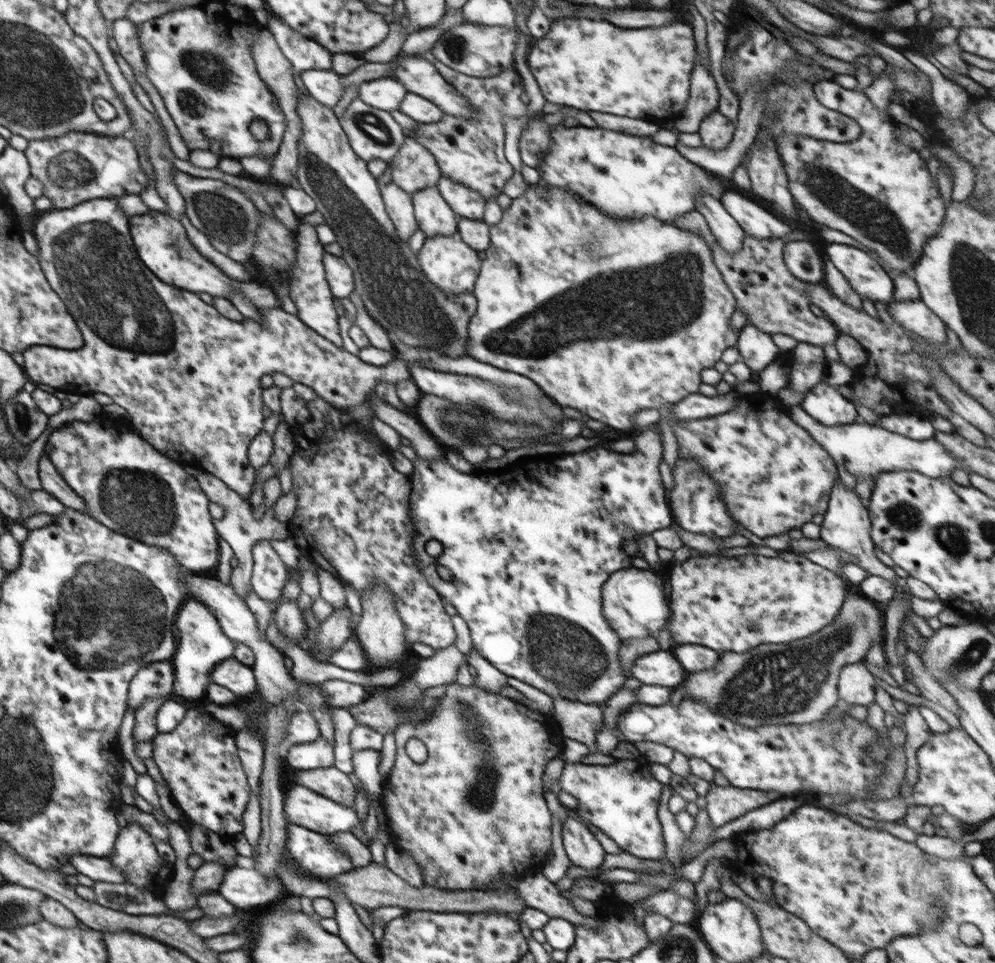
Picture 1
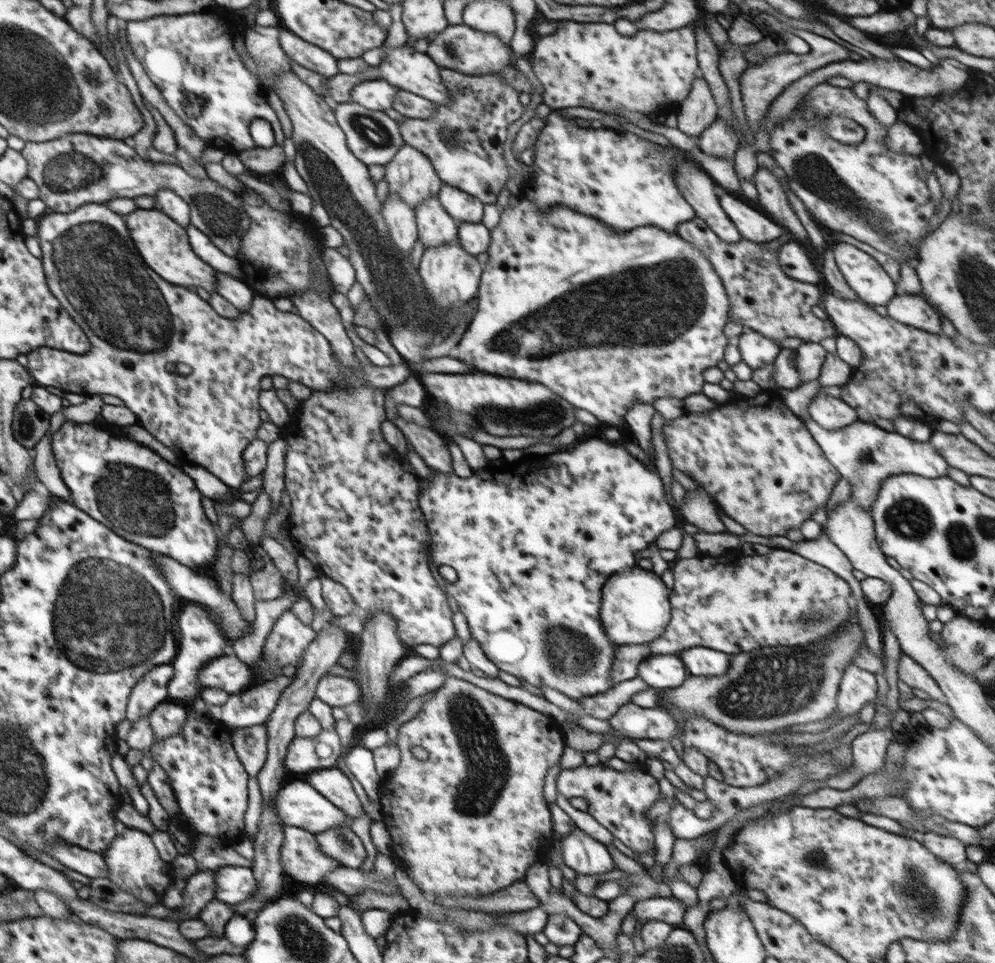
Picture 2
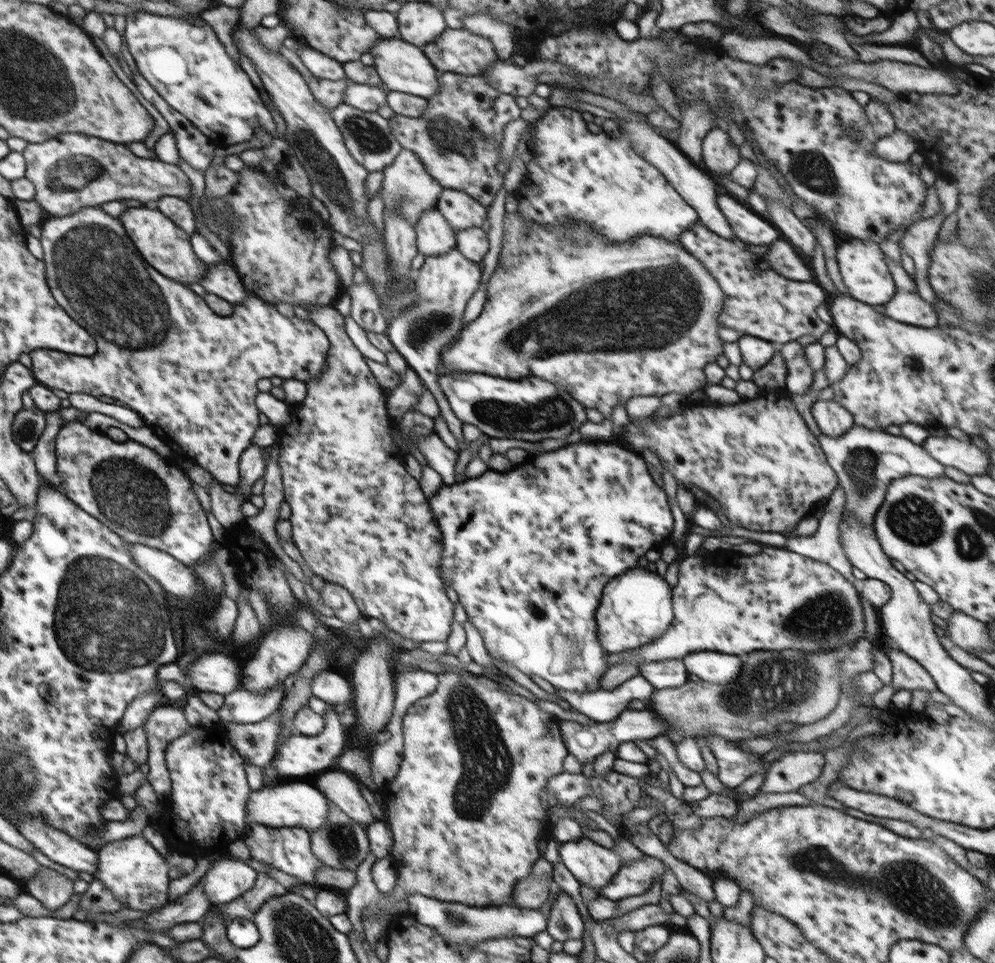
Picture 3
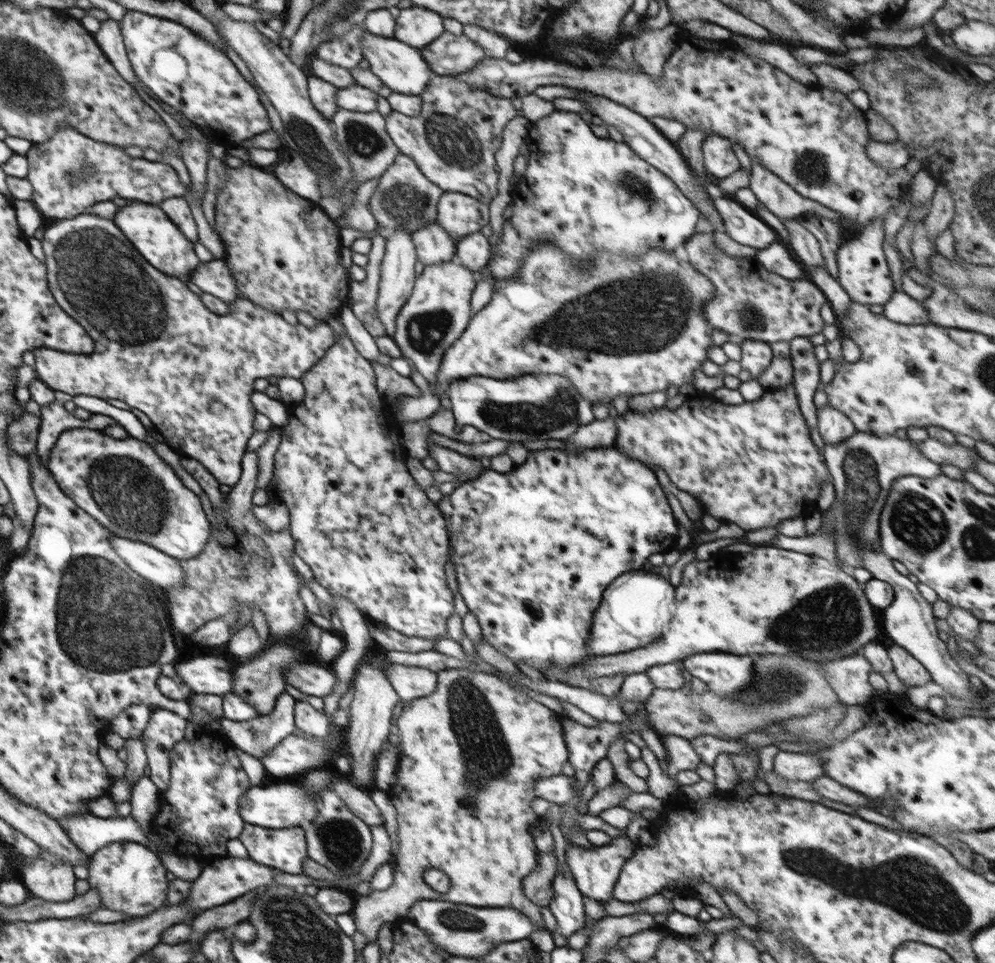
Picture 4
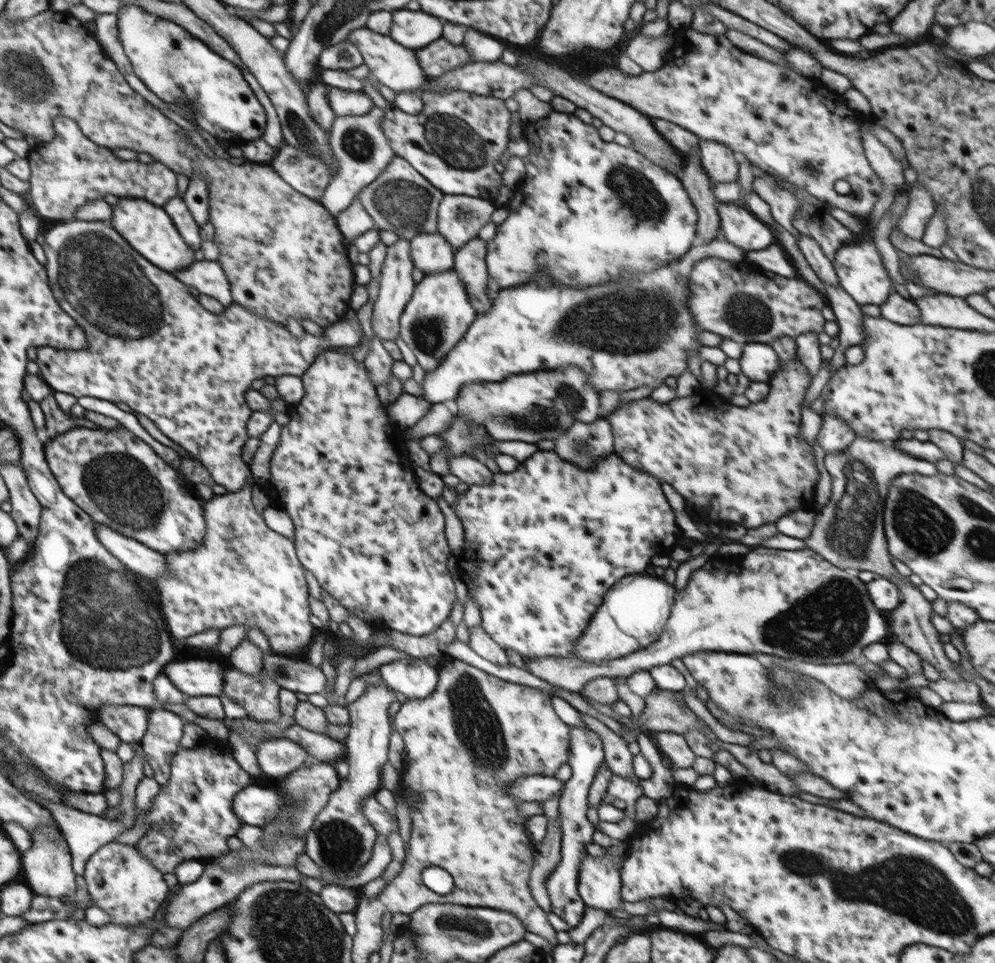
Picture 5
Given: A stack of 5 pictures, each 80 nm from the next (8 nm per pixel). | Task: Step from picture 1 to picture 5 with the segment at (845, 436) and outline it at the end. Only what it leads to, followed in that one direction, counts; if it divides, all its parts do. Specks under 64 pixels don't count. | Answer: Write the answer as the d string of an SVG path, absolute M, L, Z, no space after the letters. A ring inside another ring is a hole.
M856 435L842 452L826 454L824 466L833 481L832 497L822 510L817 510L818 516L812 533L803 539L806 547L812 548L816 555L840 569L868 570L877 577L888 579L893 576L909 581L908 577L898 573L888 554L883 502L887 499L892 480L899 473L934 476L938 473L935 463L901 455L894 440L870 440Z

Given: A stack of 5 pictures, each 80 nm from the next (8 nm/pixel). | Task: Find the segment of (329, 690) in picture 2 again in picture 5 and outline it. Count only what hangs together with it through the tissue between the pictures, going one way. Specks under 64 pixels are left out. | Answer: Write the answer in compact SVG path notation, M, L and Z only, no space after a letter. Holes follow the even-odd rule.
M270 654L263 657L263 668L281 688L302 694L325 694L326 675L322 669L306 661L295 661L288 656Z

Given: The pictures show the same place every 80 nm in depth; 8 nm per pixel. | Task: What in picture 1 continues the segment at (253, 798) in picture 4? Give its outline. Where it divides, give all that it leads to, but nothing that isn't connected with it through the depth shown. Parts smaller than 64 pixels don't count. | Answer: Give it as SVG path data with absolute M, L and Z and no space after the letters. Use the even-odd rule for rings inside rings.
M304 785L286 786L283 809L289 824L320 834L348 832L359 823L354 808L338 804Z

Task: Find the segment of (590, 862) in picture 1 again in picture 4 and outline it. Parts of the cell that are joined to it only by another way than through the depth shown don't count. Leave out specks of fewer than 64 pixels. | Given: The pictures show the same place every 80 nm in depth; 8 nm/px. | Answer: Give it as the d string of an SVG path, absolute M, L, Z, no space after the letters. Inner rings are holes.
M626 835L619 837L616 842L611 842L609 845L593 846L592 848L573 845L571 848L566 848L568 868L573 874L578 890L584 896L589 896L592 900L597 900L599 903L612 900L613 890L616 886L616 881L619 879L621 868L635 853L635 849L637 849L636 844Z

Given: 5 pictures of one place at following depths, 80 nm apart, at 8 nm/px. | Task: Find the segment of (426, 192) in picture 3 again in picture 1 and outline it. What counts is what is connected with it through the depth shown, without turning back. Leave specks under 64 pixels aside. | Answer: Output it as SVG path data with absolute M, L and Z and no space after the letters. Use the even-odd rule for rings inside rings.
M405 136L404 144L389 163L391 182L411 197L423 188L437 186L442 175L436 159L428 149L408 136Z

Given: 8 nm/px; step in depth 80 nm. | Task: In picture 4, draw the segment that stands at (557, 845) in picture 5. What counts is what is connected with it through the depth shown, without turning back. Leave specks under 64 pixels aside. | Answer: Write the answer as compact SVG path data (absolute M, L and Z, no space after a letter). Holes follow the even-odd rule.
M548 851L538 852L537 863L533 871L523 878L524 894L539 907L549 906L554 891L552 890L553 878L557 875L556 853Z

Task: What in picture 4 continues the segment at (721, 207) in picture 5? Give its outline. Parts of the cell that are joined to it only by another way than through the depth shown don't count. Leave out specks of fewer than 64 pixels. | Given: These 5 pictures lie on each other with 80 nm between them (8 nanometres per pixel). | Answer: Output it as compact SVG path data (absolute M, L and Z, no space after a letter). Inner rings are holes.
M716 194L714 206L722 217L726 234L732 240L744 246L764 249L780 239L776 231L760 216L734 198Z

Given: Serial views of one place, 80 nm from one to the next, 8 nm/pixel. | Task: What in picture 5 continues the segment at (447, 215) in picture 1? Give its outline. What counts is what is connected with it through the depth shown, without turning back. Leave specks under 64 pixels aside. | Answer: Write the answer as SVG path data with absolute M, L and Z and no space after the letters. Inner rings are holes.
M439 232L420 234L409 243L413 265L424 275L453 268L455 250Z

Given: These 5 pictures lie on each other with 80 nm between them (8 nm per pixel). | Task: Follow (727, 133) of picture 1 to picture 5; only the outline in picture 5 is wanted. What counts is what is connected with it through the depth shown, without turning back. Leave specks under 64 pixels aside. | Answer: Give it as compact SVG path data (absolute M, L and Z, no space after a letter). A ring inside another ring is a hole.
M702 140L699 142L701 167L715 185L720 182L734 182L739 178L739 165L734 152L722 143Z

